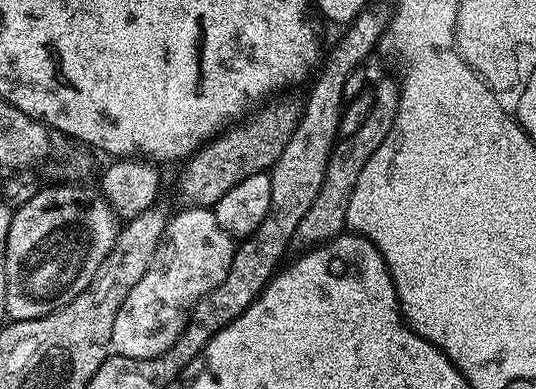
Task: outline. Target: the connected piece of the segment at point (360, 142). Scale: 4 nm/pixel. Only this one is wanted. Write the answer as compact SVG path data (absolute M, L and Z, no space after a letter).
M380 78L376 82L376 87L371 87L370 113L366 115L366 120L362 124L362 128L358 128L358 132L343 137L340 141L337 141L336 147L333 148L326 168L326 176L322 180L322 188L318 192L314 204L310 204L310 212L306 212L306 216L302 216L302 224L298 224L296 229L296 238L299 241L308 242L304 244L319 244L329 242L330 239L337 238L338 235L345 233L346 208L350 204L354 184L358 184L358 176L362 173L362 168L366 168L366 160L370 160L370 156L374 156L374 152L378 152L382 140L386 140L386 136L390 136L390 128L394 128L394 116L398 116L398 104L400 103L400 85L401 83L397 79L395 81L392 78Z

